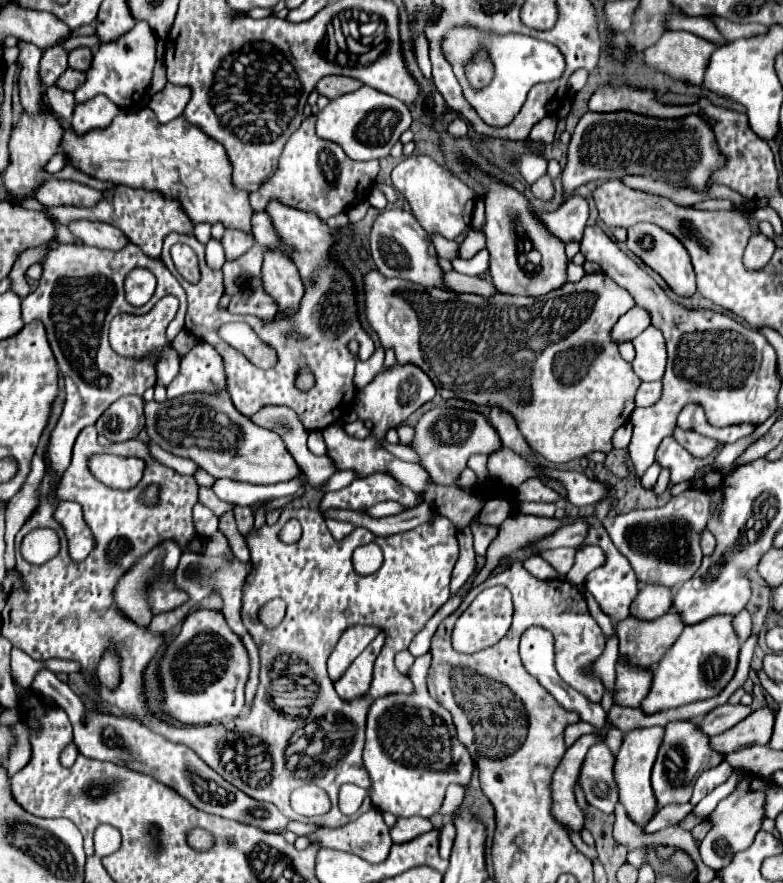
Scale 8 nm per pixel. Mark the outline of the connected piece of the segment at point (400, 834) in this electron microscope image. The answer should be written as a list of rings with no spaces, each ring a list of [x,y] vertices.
[[[400,818],[398,824],[390,830],[390,836],[394,840],[394,844],[404,844],[408,840],[414,840],[426,832],[430,832],[434,826],[430,820],[426,818]]]

